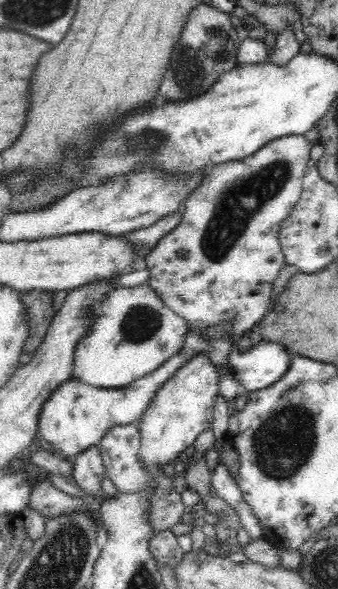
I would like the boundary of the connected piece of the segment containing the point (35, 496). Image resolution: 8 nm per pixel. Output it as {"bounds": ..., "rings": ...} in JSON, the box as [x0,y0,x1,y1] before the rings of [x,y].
{"bounds":[27,480,86,518],"rings":[[[48,480],[31,481],[31,492],[27,503],[30,509],[36,509],[42,518],[58,518],[71,511],[84,509],[86,499],[74,497],[56,489]]]}

